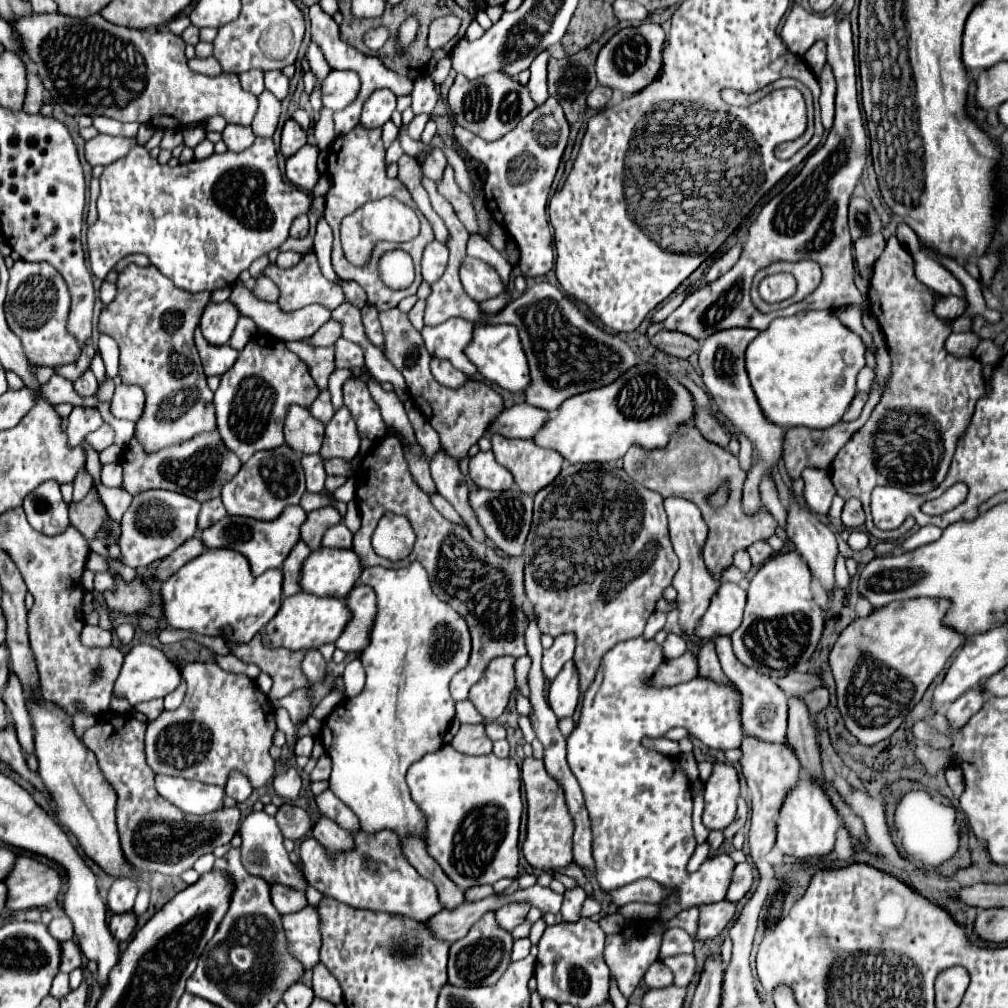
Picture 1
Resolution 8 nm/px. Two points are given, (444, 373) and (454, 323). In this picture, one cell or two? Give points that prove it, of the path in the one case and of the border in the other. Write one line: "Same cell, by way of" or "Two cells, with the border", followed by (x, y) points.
Two cells, with the border (432, 359), (434, 357), (439, 360), (447, 359), (448, 363), (451, 363), (457, 370), (464, 372), (470, 377)

